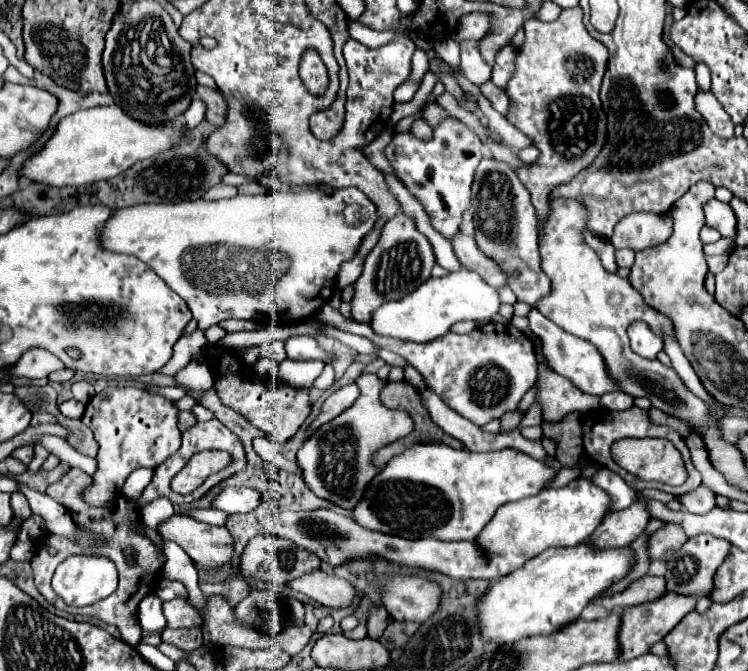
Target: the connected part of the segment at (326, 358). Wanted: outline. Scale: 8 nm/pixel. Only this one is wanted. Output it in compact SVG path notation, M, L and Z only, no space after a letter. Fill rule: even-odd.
M294 336L286 340L286 354L290 360L320 360L332 364L334 356L326 352L312 336Z

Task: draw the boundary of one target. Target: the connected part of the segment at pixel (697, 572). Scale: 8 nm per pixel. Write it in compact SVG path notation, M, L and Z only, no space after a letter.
M700 534L700 536L692 536L678 552L672 554L672 558L668 560L668 572L666 572L666 580L668 580L668 590L670 592L678 592L678 594L706 594L712 590L712 576L718 570L718 566L726 560L728 552L730 552L732 544L728 540L722 538L714 538L710 534Z

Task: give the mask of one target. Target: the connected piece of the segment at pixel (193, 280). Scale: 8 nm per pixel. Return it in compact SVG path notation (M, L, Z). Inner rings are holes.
M302 188L298 192L268 192L268 194L258 194L258 196L244 196L238 194L234 198L228 200L190 200L190 202L178 202L178 204L138 204L138 206L128 206L128 208L118 208L114 210L114 214L108 218L108 224L104 224L104 228L100 230L100 246L106 252L116 252L116 254L130 254L140 258L142 262L146 262L158 276L164 278L164 282L176 292L180 294L188 308L194 314L194 320L198 322L198 328L204 332L210 326L218 324L220 320L226 318L244 318L244 320L256 320L260 314L284 314L286 312L286 320L294 322L300 318L308 318L312 314L316 314L332 296L334 290L334 280L336 280L336 272L340 268L342 262L350 260L354 256L354 252L360 246L360 240L364 238L366 232L372 230L374 222L376 222L376 208L370 202L370 198L356 190L356 188L342 188L342 190L334 190L332 196L324 194L320 188Z

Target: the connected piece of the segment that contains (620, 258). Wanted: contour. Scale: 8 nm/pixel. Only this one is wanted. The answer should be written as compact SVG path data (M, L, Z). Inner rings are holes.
M630 248L616 250L616 264L622 268L630 268L634 264L634 250L630 250Z

